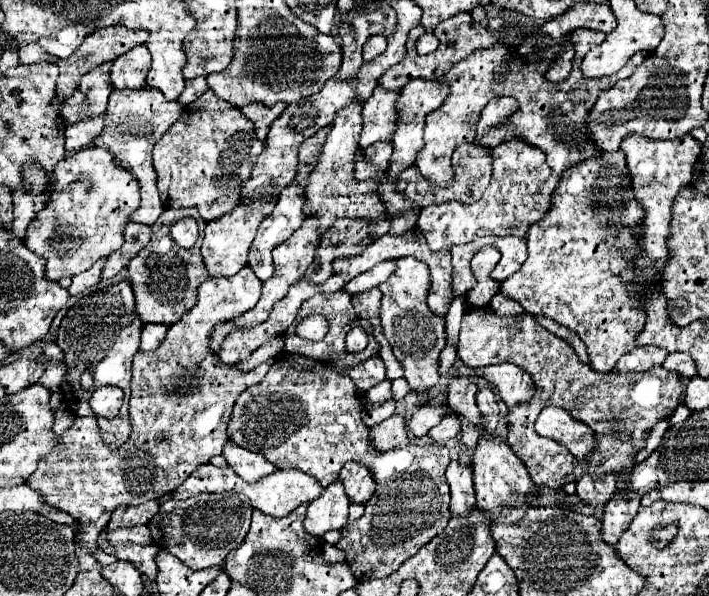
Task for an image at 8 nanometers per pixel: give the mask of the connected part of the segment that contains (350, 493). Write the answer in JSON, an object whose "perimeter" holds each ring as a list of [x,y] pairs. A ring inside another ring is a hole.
{"perimeter":[[[347,462],[339,476],[349,502],[365,504],[375,492],[375,480],[367,466],[357,462]]]}

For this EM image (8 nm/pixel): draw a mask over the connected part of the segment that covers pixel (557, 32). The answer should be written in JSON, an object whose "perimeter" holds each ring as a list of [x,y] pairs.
{"perimeter":[[[579,2],[573,8],[569,8],[565,14],[545,22],[541,26],[539,36],[543,36],[543,38],[549,36],[551,40],[557,40],[577,28],[591,28],[591,30],[599,30],[599,32],[609,34],[611,30],[617,28],[617,18],[607,4]]]}

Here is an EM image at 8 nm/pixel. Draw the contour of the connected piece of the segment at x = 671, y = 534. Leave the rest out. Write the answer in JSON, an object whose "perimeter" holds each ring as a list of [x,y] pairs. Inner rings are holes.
{"perimeter":[[[677,524],[657,526],[657,528],[651,532],[651,542],[653,542],[653,546],[657,546],[657,548],[665,548],[665,546],[677,536],[677,530],[679,530]]]}

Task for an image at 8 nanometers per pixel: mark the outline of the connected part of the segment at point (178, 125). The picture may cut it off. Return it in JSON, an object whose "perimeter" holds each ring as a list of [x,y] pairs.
{"perimeter":[[[207,90],[201,98],[183,108],[181,118],[153,146],[159,198],[165,208],[197,208],[199,216],[205,222],[217,220],[237,206],[239,188],[251,178],[251,168],[261,152],[263,142],[255,136],[255,126],[241,114],[237,106],[225,102],[223,98],[217,98],[213,90]]]}

